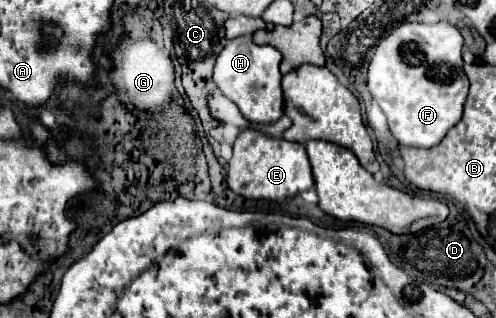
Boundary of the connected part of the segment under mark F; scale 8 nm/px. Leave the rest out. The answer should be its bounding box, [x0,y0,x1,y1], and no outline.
[367,21,469,149]

